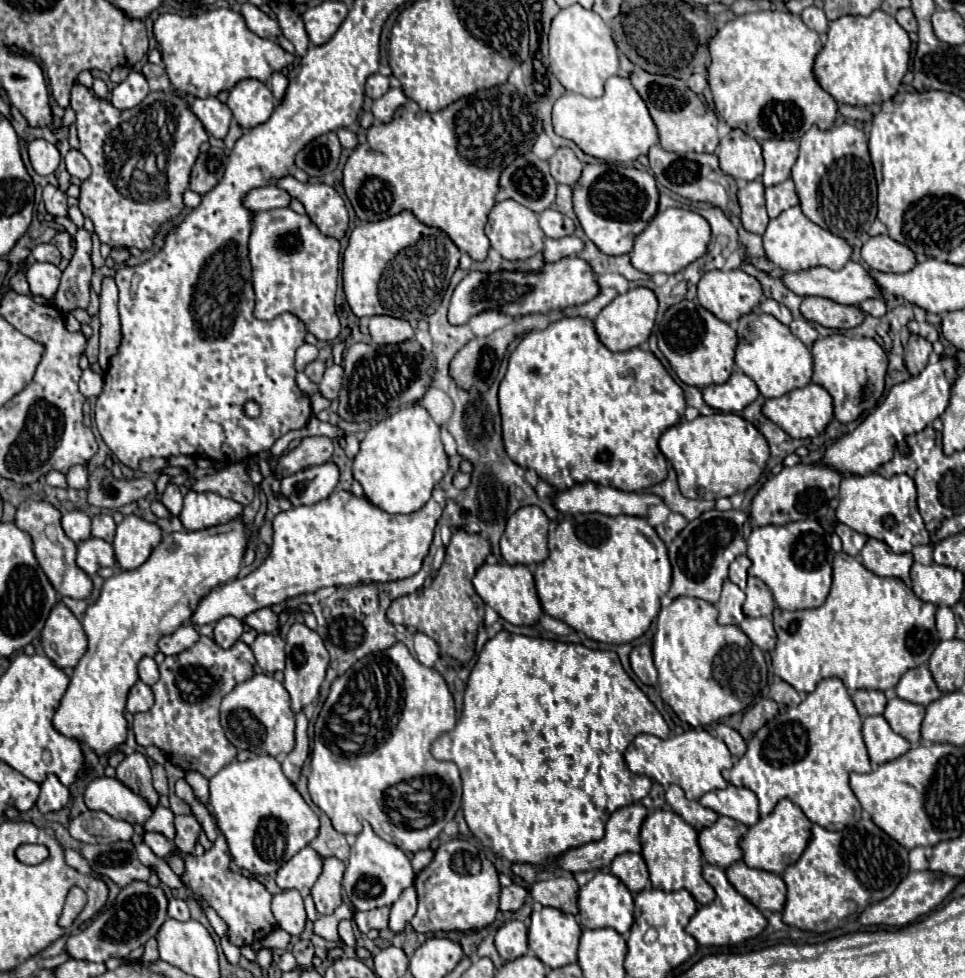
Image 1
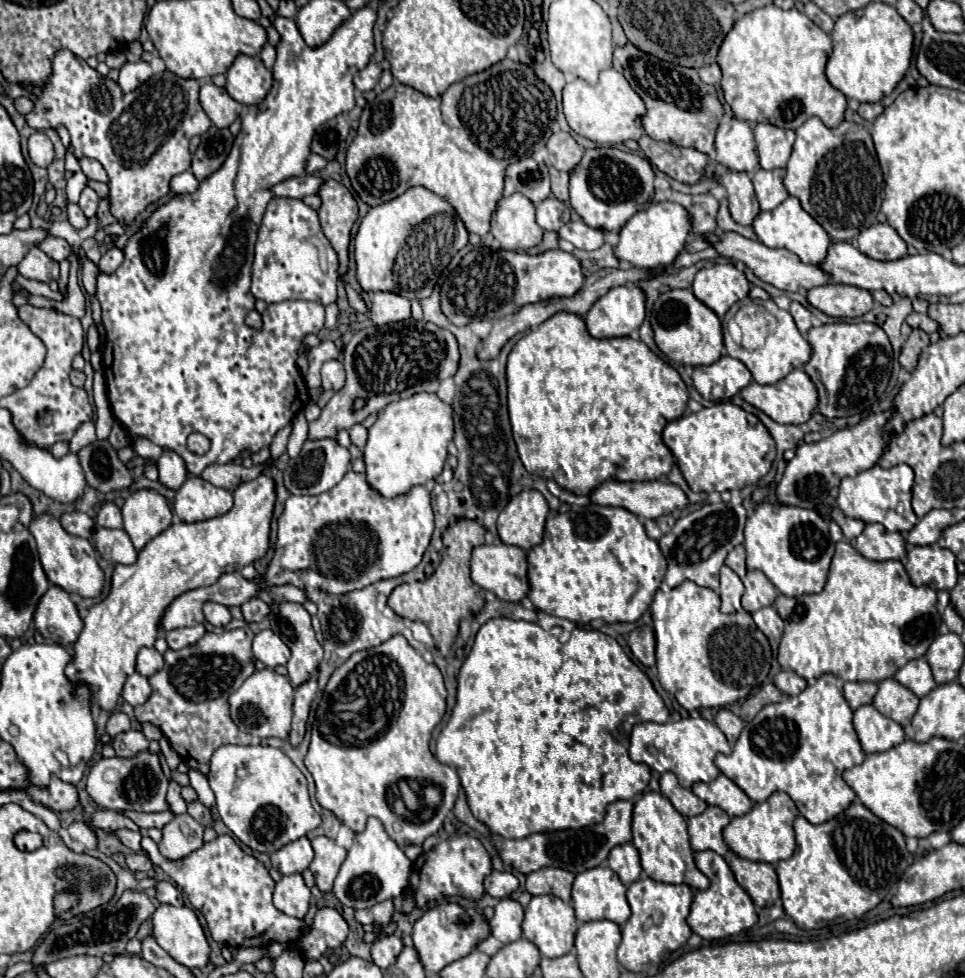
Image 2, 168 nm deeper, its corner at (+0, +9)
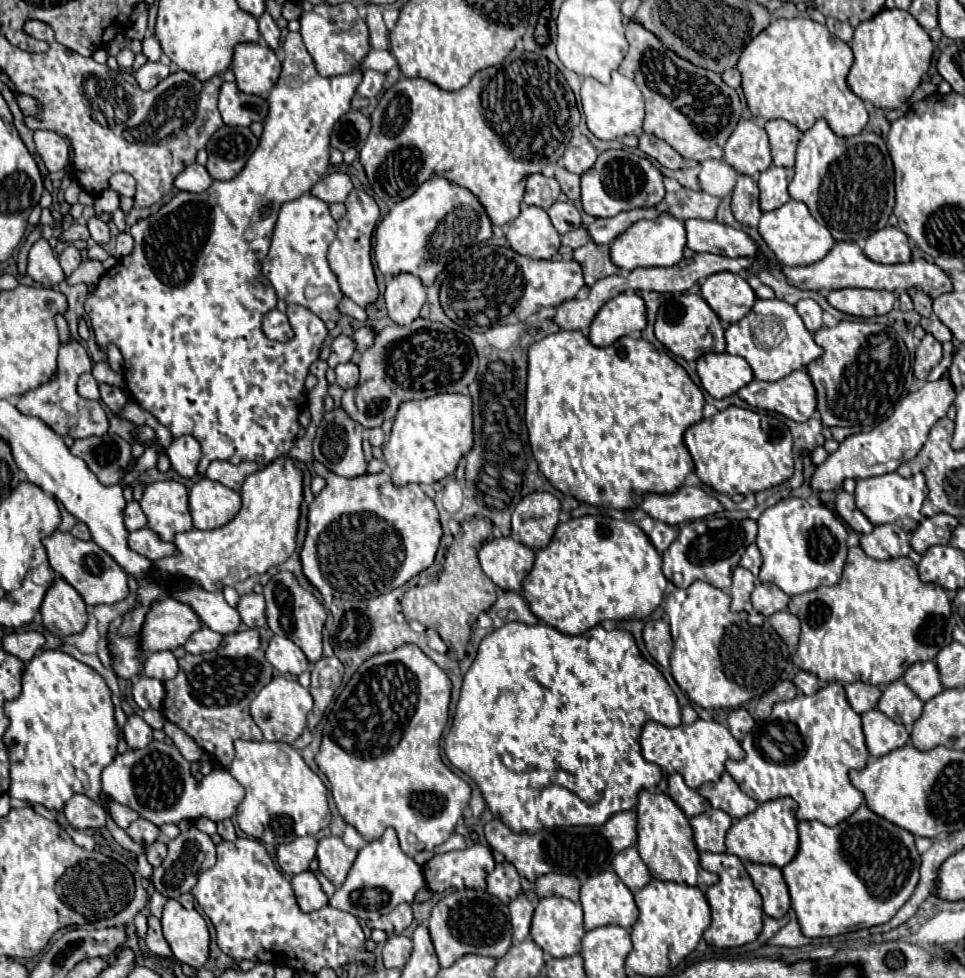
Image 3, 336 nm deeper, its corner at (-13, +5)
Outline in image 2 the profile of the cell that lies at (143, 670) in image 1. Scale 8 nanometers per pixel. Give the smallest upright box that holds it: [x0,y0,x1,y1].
[136,647,164,677]

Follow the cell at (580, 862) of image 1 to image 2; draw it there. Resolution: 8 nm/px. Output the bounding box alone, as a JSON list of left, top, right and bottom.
[492,801,632,875]

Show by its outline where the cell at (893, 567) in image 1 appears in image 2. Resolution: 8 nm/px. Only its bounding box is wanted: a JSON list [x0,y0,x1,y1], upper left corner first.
[854,523,906,561]

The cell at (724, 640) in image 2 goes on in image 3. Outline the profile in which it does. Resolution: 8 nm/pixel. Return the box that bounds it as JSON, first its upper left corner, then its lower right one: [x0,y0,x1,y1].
[665,581,787,709]

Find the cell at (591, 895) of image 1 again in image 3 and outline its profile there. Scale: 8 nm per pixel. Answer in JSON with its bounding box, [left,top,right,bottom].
[581,871,637,929]

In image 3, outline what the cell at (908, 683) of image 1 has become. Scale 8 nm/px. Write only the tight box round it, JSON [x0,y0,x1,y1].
[903,661,943,701]

